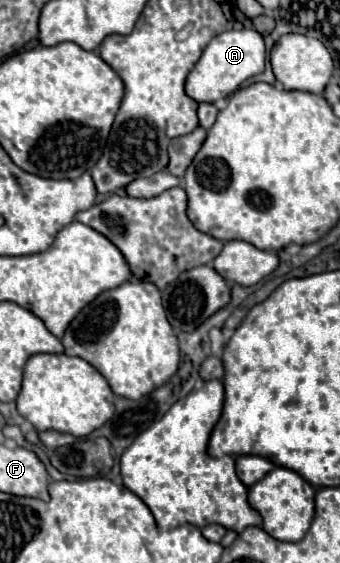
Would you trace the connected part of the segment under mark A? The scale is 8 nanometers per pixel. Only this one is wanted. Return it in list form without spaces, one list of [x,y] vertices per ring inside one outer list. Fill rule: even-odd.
[[[251,28],[229,30],[229,32],[215,36],[207,44],[199,62],[195,64],[195,68],[189,72],[185,80],[185,92],[189,98],[193,98],[199,104],[201,102],[215,104],[217,100],[225,100],[227,96],[231,96],[241,86],[241,82],[245,82],[247,78],[261,74],[263,68],[265,68],[263,36]]]

